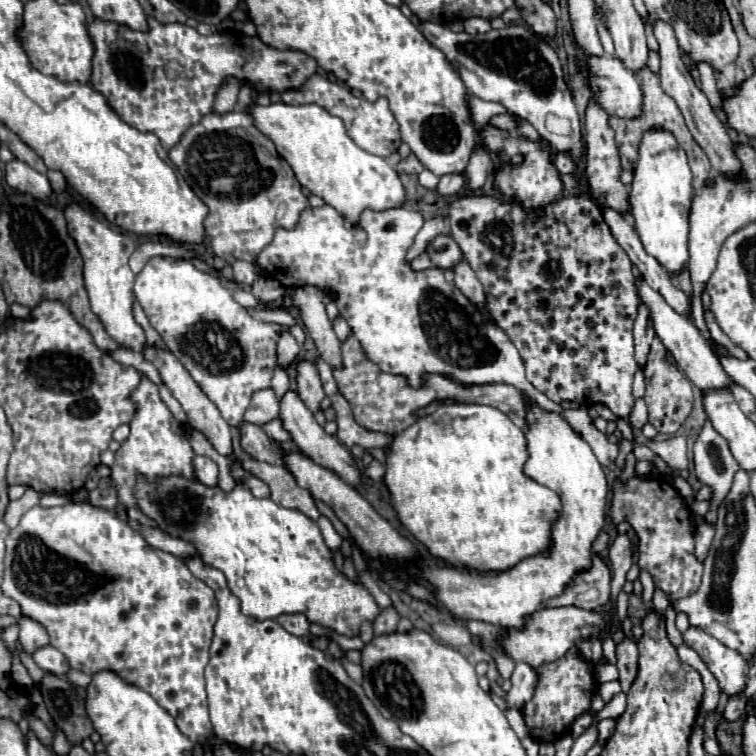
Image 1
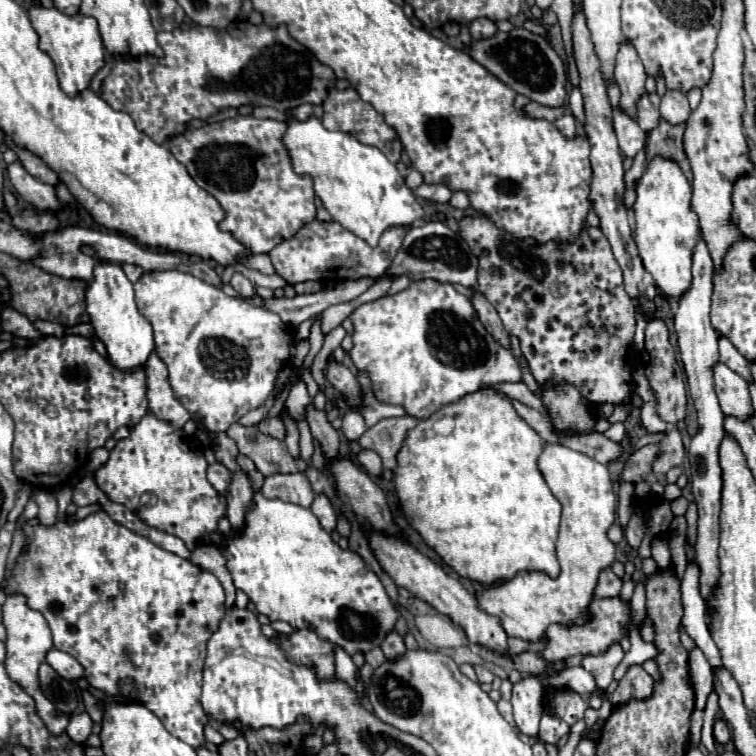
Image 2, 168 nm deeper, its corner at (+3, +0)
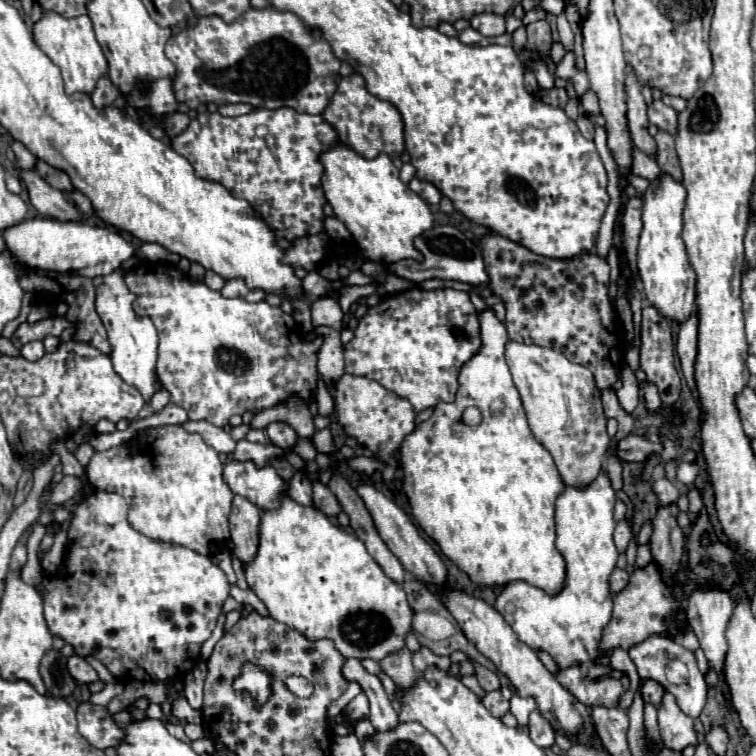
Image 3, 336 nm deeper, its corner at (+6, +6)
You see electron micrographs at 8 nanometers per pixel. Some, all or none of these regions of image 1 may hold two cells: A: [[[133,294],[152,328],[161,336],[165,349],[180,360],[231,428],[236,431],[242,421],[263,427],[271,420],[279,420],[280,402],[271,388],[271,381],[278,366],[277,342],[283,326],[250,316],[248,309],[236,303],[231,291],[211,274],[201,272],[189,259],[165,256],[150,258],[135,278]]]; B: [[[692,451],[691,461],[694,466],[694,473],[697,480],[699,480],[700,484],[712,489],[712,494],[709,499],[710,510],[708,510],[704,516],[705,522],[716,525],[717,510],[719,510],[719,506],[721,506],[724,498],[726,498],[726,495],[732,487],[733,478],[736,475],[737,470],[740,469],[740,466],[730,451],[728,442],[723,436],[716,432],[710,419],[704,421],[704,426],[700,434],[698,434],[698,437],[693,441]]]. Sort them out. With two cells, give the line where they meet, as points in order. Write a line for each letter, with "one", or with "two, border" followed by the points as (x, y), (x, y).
A: two, border (270, 388), (258, 389), (251, 396), (251, 400), (243, 414), (243, 420)
B: one

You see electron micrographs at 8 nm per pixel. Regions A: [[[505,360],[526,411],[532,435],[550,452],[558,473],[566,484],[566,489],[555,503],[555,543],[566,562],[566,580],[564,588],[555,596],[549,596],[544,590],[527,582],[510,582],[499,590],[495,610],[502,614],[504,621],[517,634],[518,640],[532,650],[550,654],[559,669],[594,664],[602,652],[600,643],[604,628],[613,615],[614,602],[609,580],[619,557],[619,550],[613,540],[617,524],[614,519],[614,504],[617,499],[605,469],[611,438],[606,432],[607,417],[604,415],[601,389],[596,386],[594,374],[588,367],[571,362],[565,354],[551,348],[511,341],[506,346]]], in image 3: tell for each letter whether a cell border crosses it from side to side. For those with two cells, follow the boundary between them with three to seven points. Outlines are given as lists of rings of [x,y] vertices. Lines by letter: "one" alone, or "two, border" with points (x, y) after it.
A: two, border (604, 469), (584, 487), (566, 486)

